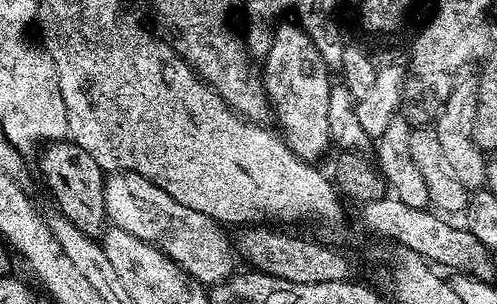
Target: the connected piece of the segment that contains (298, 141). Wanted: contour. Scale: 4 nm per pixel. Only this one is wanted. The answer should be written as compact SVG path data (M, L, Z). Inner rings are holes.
M280 22L278 24L280 27L271 31L269 53L262 60L261 78L263 89L267 92L270 114L273 119L275 115L276 121L279 122L280 128L278 127L278 130L284 141L289 145L289 149L293 149L293 153L297 153L297 157L301 157L306 163L314 164L319 161L315 159L321 158L326 153L327 147L332 146L331 134L329 133L329 93L333 79L332 76L327 76L329 68L321 57L317 45L313 45L313 41L298 22L290 22Z

